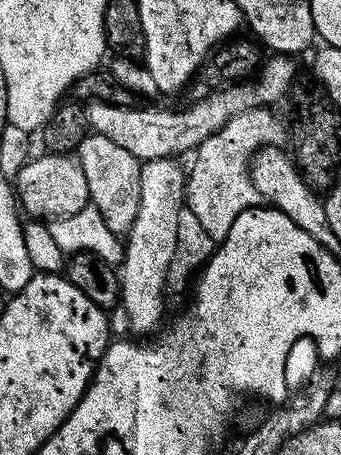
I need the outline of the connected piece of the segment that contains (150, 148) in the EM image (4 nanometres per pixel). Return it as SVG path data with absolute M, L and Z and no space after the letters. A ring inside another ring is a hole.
M278 53L267 58L262 60L257 74L250 81L232 82L224 86L227 87L224 91L215 91L212 95L189 104L184 111L158 111L155 107L123 107L119 103L88 102L88 128L96 135L109 137L109 141L121 145L121 149L129 149L129 153L141 161L170 159L180 157L186 151L194 152L233 117L252 111L254 107L270 108L270 103L286 97L287 86L295 79L296 60L292 56ZM251 81L252 83L247 83Z

